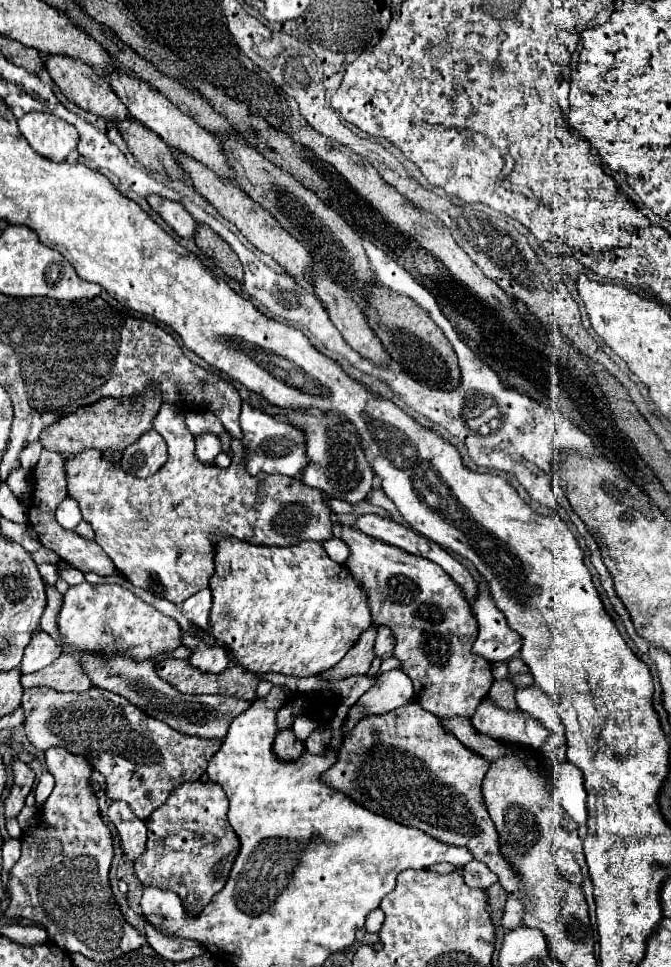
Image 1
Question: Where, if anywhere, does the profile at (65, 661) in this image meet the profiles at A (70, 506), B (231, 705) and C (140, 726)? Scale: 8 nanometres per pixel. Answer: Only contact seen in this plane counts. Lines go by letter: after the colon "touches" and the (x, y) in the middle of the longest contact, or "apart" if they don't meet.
A: apart
B: touches (81, 665)
C: touches (57, 690)

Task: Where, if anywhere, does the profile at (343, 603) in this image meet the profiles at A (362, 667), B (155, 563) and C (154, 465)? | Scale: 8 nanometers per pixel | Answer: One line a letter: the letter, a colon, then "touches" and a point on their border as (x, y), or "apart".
A: touches (348, 651)
B: touches (252, 544)
C: apart

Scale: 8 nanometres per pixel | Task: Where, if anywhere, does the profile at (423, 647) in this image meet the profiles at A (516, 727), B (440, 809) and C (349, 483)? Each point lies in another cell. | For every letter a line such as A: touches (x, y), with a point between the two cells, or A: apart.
A: touches (478, 706)
B: touches (427, 710)
C: apart

